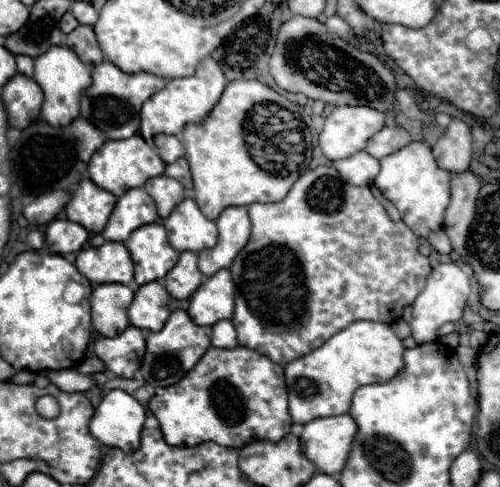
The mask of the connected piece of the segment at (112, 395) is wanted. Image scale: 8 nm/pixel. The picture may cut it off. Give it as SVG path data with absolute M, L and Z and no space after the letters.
M110 391L90 423L90 433L106 447L118 447L124 453L134 453L140 447L146 411L126 391Z

